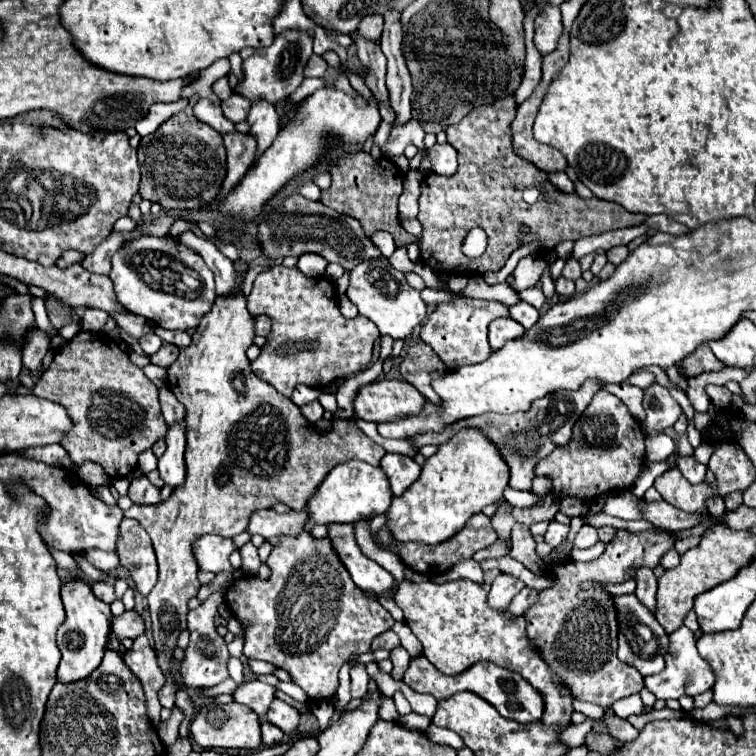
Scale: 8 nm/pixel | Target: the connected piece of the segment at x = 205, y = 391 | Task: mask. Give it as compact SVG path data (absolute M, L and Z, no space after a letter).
M244 261L234 263L236 271L236 289L230 295L222 295L214 301L212 309L202 317L200 325L196 327L196 333L192 335L192 343L186 349L180 349L180 357L168 367L168 383L172 393L178 397L178 401L186 407L186 471L188 479L184 487L178 487L168 501L156 503L156 505L132 505L128 511L124 511L126 517L138 519L140 525L148 531L154 543L156 559L160 577L154 589L148 595L148 607L152 615L152 629L154 629L154 647L158 655L160 669L166 675L166 685L158 691L158 699L162 707L172 709L174 707L174 679L168 673L172 651L176 649L176 639L180 631L186 629L186 613L188 613L188 599L194 597L200 589L200 581L196 579L198 567L196 559L192 555L192 545L188 545L196 535L204 533L216 533L222 537L234 537L242 531L246 531L248 515L256 509L270 509L276 503L284 503L292 507L294 511L302 511L306 507L306 501L316 491L316 487L322 483L322 479L328 475L328 471L344 461L360 459L370 465L380 465L380 459L386 455L386 451L376 445L372 439L368 439L358 427L354 417L350 419L332 419L332 427L326 433L320 433L314 423L310 423L300 407L280 395L272 385L262 381L252 369L250 361L246 357L246 349L252 345L254 339L254 325L256 317L246 307L246 297L242 293L244 277L248 273L250 265Z

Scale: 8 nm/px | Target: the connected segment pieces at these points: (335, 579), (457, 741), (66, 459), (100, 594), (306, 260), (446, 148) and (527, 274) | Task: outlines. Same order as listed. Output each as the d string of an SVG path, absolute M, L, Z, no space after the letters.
M302 529L296 537L280 535L280 543L274 545L266 565L272 571L270 579L246 575L226 589L226 605L246 627L244 655L248 659L270 661L272 665L290 671L292 681L300 685L310 699L330 699L338 689L340 667L350 655L368 653L372 639L392 629L394 619L376 597L368 597L356 587L328 537L316 539L308 529Z
M430 725L426 729L426 735L430 735L430 739L434 739L436 743L446 743L454 749L462 749L464 747L464 741L458 733L450 731L450 729L442 729L442 727L436 727L436 725Z
M44 445L44 447L36 447L36 449L26 449L20 451L22 455L28 455L32 459L42 459L44 463L50 463L54 467L72 467L72 459L68 455L66 449L62 449L62 445Z
M94 583L92 585L92 591L94 591L94 595L98 597L98 599L102 599L104 603L112 603L112 601L116 601L116 597L114 597L114 585L112 583Z
M304 253L298 259L298 269L304 275L308 275L308 277L320 277L320 275L324 275L326 265L328 265L328 261L324 261L324 257L316 255L316 253Z
M436 143L432 149L428 149L428 159L438 175L452 175L458 167L458 151L450 143Z
M528 255L524 259L520 259L520 263L516 265L512 277L512 289L514 291L522 291L522 289L528 289L528 287L534 287L540 279L544 271L544 257L542 255Z

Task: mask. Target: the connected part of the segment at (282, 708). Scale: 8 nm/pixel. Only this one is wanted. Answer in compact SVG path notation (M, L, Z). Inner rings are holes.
M274 699L274 701L270 703L270 707L268 707L266 719L268 719L272 725L280 727L286 735L290 735L290 733L294 733L296 727L298 727L300 713L298 713L292 705L284 703L282 699Z

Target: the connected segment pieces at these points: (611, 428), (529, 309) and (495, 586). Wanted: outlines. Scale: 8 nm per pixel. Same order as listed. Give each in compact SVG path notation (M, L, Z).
M598 391L588 405L588 409L578 417L572 429L572 437L566 445L556 447L548 457L544 457L536 467L536 477L548 477L552 481L550 493L558 499L564 497L578 497L582 501L596 501L598 497L606 493L616 493L622 489L630 489L634 481L638 479L644 465L644 431L642 425L634 419L634 415L628 411L628 407L612 393Z
M522 301L522 303L510 307L510 317L516 319L516 321L520 321L526 329L530 329L530 327L534 327L538 323L540 313L532 305L528 305L528 303Z
M498 575L490 587L488 593L488 607L494 611L504 611L512 597L524 589L524 583L510 577L510 575Z

